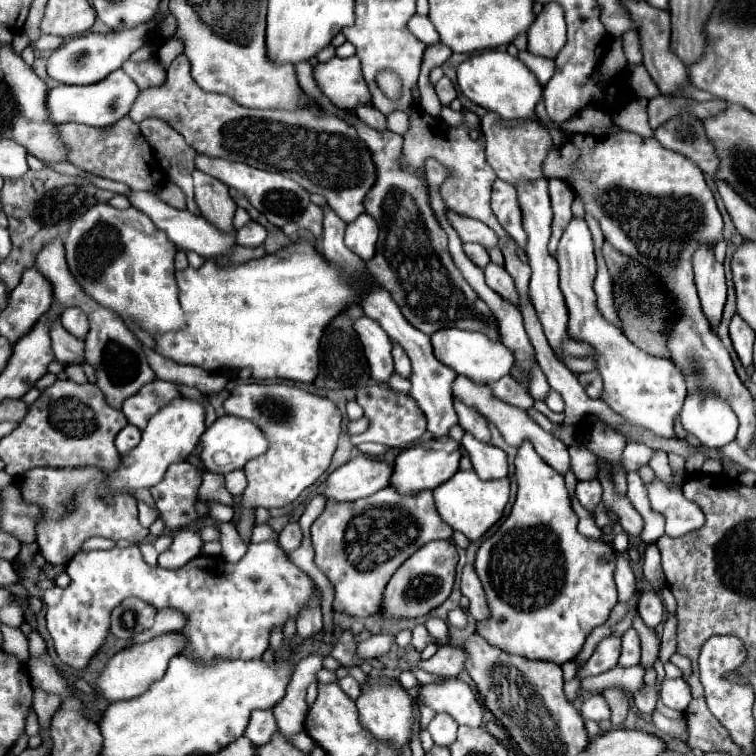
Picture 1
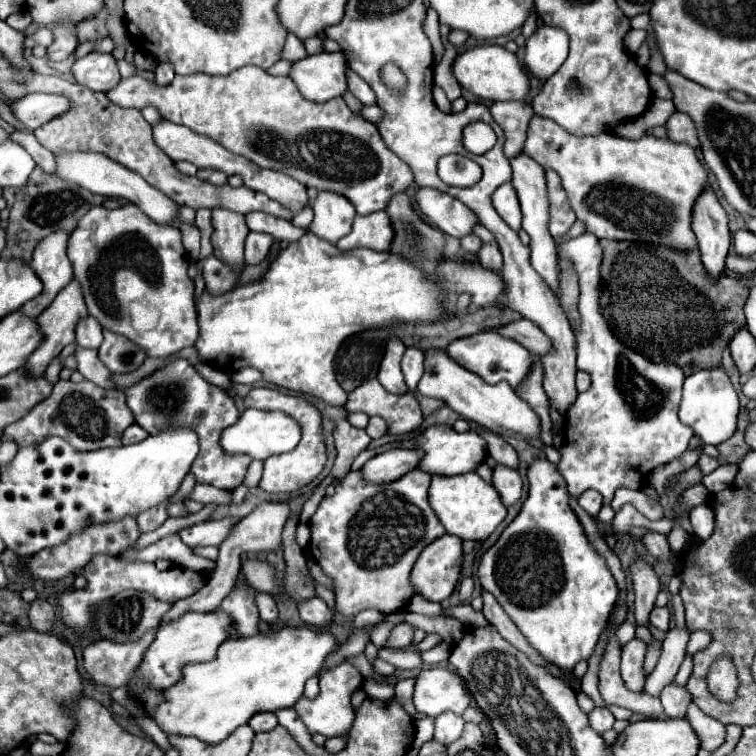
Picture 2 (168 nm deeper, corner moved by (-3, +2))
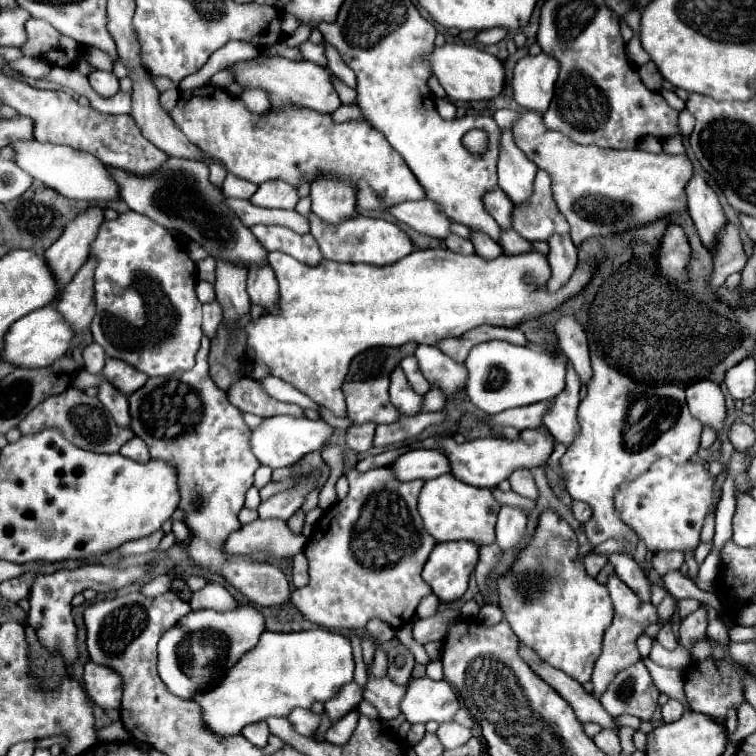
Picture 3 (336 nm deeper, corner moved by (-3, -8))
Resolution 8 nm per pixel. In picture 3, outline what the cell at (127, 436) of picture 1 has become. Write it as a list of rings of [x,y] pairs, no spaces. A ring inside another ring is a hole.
[[[139,437],[129,439],[129,441],[121,447],[119,453],[125,455],[125,457],[129,457],[129,459],[135,459],[135,461],[147,461],[147,459],[149,459],[149,449],[147,449],[147,445],[145,445]]]

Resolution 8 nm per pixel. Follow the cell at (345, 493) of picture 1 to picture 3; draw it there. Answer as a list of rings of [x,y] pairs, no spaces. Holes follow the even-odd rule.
[[[417,449],[407,451],[397,457],[389,469],[397,481],[413,481],[413,479],[433,479],[443,473],[449,473],[449,461],[441,451]]]

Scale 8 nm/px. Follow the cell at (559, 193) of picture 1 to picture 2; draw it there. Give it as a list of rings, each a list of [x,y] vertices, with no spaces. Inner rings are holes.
[[[545,171],[547,193],[549,193],[549,231],[553,237],[565,235],[575,223],[575,213],[567,201],[565,189],[561,187],[559,175],[555,171]]]

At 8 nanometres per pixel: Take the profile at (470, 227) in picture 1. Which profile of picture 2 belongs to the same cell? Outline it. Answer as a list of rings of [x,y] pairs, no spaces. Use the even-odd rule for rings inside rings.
[[[431,187],[417,189],[415,209],[425,221],[429,221],[429,225],[441,229],[451,237],[469,235],[477,223],[477,217],[473,217],[473,213],[469,213],[461,201]]]

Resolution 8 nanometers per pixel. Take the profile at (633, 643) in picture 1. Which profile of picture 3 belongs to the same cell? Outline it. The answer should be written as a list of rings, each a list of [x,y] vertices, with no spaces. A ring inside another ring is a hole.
[[[641,659],[633,667],[617,673],[617,679],[601,697],[601,705],[613,717],[629,713],[643,721],[649,721],[657,709],[657,697],[659,689],[653,685],[651,675]]]

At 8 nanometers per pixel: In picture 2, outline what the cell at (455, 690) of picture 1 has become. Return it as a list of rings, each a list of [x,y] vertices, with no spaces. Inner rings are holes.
[[[435,667],[423,669],[417,675],[413,703],[417,711],[427,717],[437,717],[445,711],[461,715],[469,707],[471,697],[465,689],[463,679],[455,671]]]

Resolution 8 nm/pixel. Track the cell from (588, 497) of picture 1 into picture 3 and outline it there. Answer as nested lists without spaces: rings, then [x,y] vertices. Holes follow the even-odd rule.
[[[575,501],[575,503],[573,503],[573,515],[575,515],[575,519],[577,519],[579,523],[587,523],[587,521],[589,521],[589,515],[593,515],[593,511],[589,511],[589,505]]]

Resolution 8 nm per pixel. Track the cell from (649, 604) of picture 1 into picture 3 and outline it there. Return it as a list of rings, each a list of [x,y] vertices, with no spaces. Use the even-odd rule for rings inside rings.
[[[663,625],[663,627],[659,629],[657,641],[659,641],[665,649],[675,649],[675,647],[677,647],[677,639],[675,639],[675,635],[673,635],[673,631],[671,631],[671,625]]]

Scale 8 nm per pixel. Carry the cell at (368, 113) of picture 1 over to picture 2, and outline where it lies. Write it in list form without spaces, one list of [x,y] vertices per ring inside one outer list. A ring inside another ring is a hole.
[[[347,69],[347,81],[349,81],[349,91],[363,103],[363,105],[373,105],[375,103],[375,93],[373,89],[353,71],[353,69]]]

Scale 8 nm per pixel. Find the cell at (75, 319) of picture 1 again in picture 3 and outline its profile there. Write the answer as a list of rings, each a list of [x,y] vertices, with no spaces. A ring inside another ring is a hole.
[[[89,343],[83,349],[83,361],[85,361],[85,371],[89,371],[89,373],[101,373],[101,369],[105,365],[105,351],[97,343]]]

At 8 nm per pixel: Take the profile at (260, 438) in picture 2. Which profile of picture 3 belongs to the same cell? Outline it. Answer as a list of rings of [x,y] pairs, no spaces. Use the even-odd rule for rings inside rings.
[[[277,415],[277,417],[267,417],[263,419],[263,423],[259,427],[255,427],[251,431],[249,437],[249,445],[253,455],[259,459],[261,465],[267,465],[271,469],[277,467],[287,467],[287,465],[295,465],[303,455],[323,449],[329,441],[333,433],[333,427],[327,425],[323,419],[295,419],[289,415]]]

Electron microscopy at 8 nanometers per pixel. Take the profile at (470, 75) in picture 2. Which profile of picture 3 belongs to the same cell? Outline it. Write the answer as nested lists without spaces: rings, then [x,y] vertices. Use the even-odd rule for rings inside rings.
[[[445,43],[443,47],[435,47],[433,55],[427,57],[429,65],[433,69],[433,75],[443,85],[447,97],[451,101],[487,101],[495,99],[503,93],[505,87],[505,67],[503,63],[473,47],[473,45],[457,45],[457,43]]]

